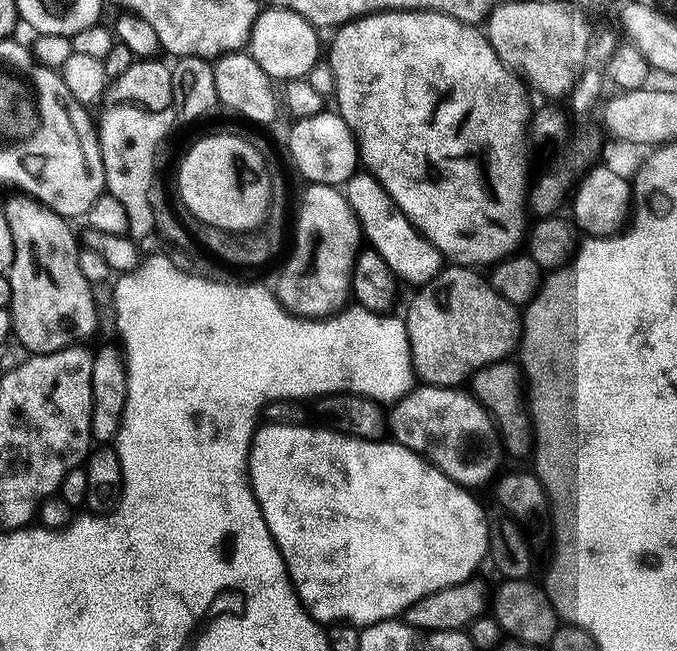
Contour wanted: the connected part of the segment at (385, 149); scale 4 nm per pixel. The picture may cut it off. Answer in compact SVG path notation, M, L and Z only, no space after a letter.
M389 10L365 14L335 29L332 45L327 45L326 62L334 70L336 79L335 111L344 119L346 126L356 139L358 160L367 172L373 176L394 198L394 202L406 214L424 237L436 247L445 261L456 266L476 268L485 264L491 266L511 256L521 247L526 234L526 191L530 186L528 178L528 160L524 157L526 147L526 129L530 117L528 98L524 94L526 84L517 73L511 72L498 58L494 46L490 46L487 35L479 27L463 24L441 12L423 10Z

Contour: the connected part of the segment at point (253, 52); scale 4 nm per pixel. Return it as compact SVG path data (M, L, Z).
M268 6L257 14L247 47L254 62L258 62L273 81L285 82L307 77L308 71L321 59L322 44L320 48L320 40L316 36L319 35L312 23L294 14L294 10Z

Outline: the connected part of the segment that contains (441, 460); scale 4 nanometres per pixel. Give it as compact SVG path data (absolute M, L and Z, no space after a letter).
M416 386L402 399L395 401L387 413L391 439L406 446L412 452L423 456L430 464L443 470L455 484L469 490L476 490L496 472L496 452L498 453L498 429L488 411L478 403L471 391L459 387L438 388L435 386Z

